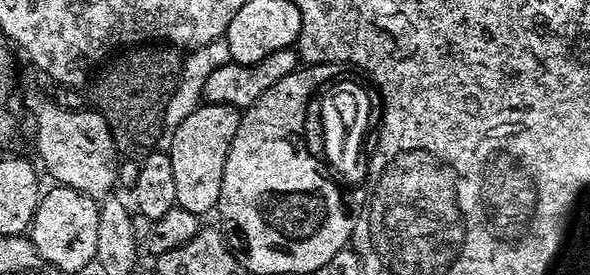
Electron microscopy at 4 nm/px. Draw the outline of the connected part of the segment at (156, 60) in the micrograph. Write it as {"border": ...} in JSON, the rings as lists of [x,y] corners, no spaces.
{"border":[[[131,46],[111,62],[104,72],[96,71],[90,81],[91,100],[95,103],[92,105],[105,118],[116,149],[124,157],[142,158],[160,147],[159,139],[165,133],[165,110],[179,85],[184,57],[174,46]]]}

